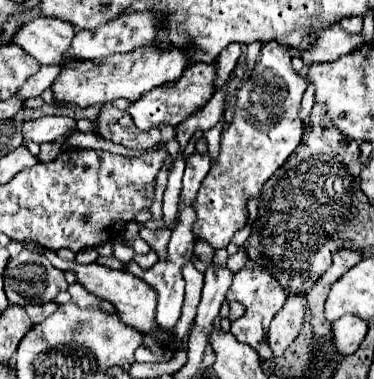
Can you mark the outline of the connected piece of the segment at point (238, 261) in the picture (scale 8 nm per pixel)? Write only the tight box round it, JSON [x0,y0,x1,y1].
[227,250,247,274]

